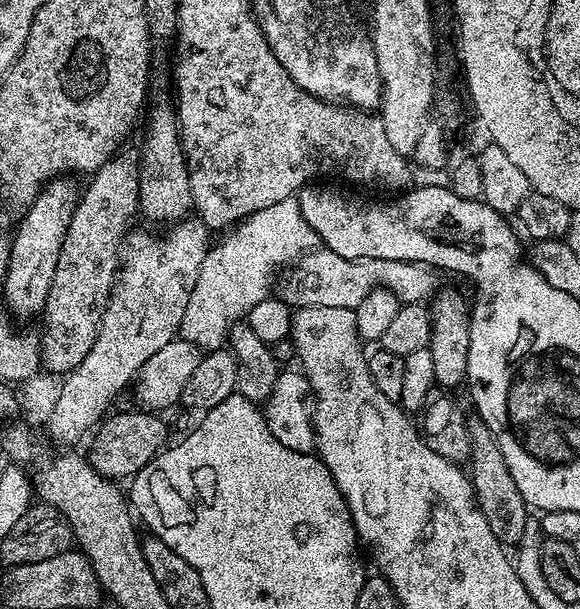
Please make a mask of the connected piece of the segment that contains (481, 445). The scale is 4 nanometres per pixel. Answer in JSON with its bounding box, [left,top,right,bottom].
[468,415,530,547]

